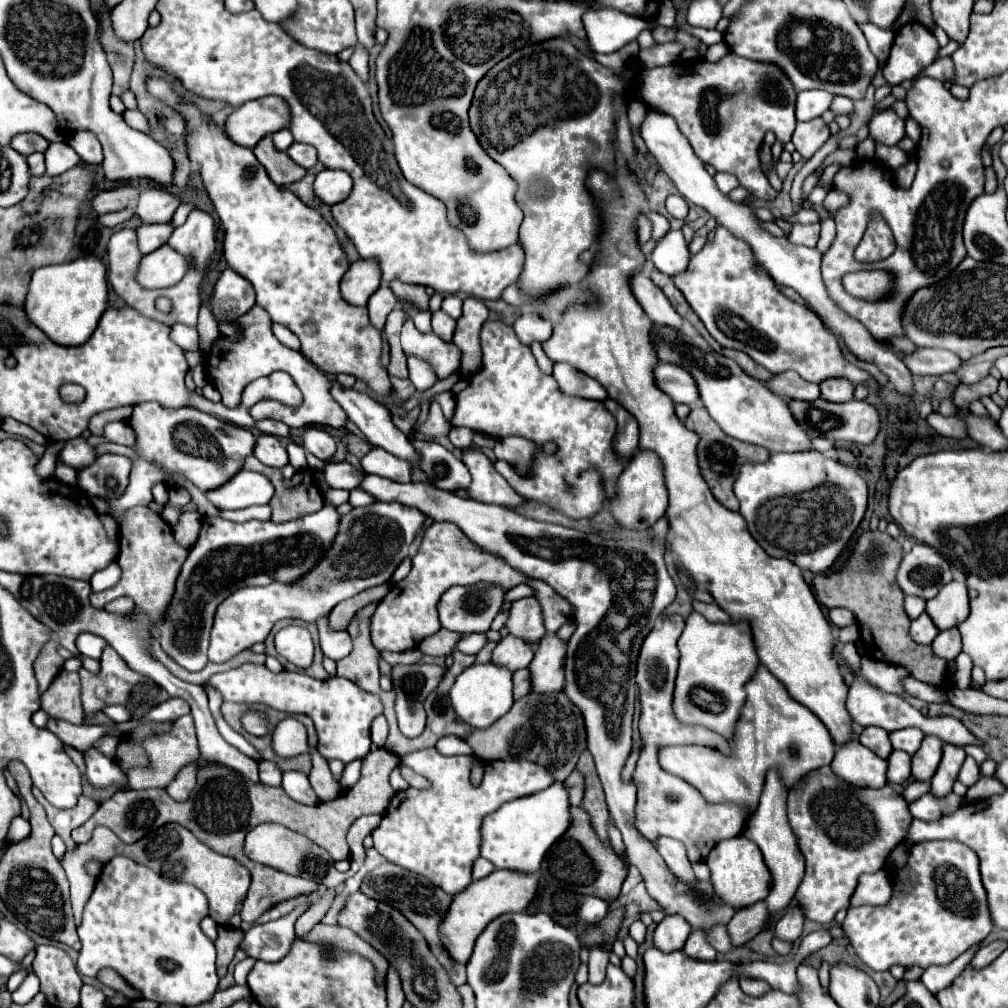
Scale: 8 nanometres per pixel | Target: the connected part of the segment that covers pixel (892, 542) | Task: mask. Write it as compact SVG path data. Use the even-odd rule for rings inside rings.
M869 531L859 539L849 563L839 573L817 575L813 579L813 587L815 587L819 603L825 605L827 609L845 607L853 611L859 631L861 631L861 639L865 645L869 645L869 651L873 651L875 661L903 665L911 669L911 673L917 679L929 685L943 687L947 661L935 657L933 653L929 659L931 647L911 643L911 637L909 637L911 621L903 611L903 593L895 583L895 573L901 563L901 557L903 557L901 543L897 539L889 537L887 533Z

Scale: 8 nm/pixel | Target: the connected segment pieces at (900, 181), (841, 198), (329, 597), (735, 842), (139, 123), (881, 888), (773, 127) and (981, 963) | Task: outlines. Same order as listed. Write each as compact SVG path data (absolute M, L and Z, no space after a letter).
M909 153L909 155L911 155L911 161L909 161L907 165L903 165L901 169L895 171L895 181L897 181L897 185L903 187L903 189L911 187L913 177L915 177L915 171L917 171L917 163L915 163L915 159L913 159L913 153Z
M833 189L833 191L825 197L825 201L823 201L823 205L825 205L825 209L827 209L829 213L835 213L839 207L843 207L843 205L847 205L847 203L849 203L847 195L843 195L843 191L839 191L839 189Z
M377 501L365 507L355 507L341 517L335 543L331 543L317 565L307 575L299 577L299 581L273 581L267 587L243 587L231 593L217 607L207 653L209 661L223 663L249 649L251 645L263 643L273 629L273 623L281 619L301 619L307 623L317 623L321 617L329 615L331 609L343 599L349 599L369 587L387 583L395 567L407 557L407 547L411 545L415 533L421 529L423 521L423 513L401 503Z
M739 835L739 837L733 837L733 839L719 841L717 847L711 849L711 853L707 855L705 863L711 869L713 891L729 907L743 909L743 907L755 905L757 901L763 901L767 897L771 873L769 873L767 865L763 863L763 855L761 855L759 847L753 841L749 841L747 837Z
M125 111L125 113L123 113L123 119L125 119L125 123L127 123L129 127L139 129L139 131L143 131L143 133L147 133L147 135L151 133L149 123L147 123L147 117L141 115L141 111Z
M885 871L861 875L857 889L849 901L849 907L857 905L885 905L891 897L891 883L885 875Z
M733 53L725 55L717 65L701 59L679 61L667 67L643 69L639 75L639 93L643 101L675 117L679 131L689 139L703 163L715 167L715 171L735 175L739 185L757 199L773 201L777 197L777 191L761 171L757 149L765 131L773 131L777 139L789 141L797 123L797 91L783 69L773 63L733 57Z
M993 941L991 945L981 947L981 949L975 953L975 957L971 959L969 967L973 967L973 969L983 969L983 967L987 967L989 963L993 963L1005 949L1007 949L1007 941Z

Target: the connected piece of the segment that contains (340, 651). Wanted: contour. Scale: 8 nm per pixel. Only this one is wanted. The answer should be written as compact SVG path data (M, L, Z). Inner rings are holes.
M327 617L321 619L321 623L319 623L319 637L321 637L321 641L319 641L321 651L335 661L343 659L352 650L352 639L349 633L346 630L333 630L331 633L329 625L327 625Z

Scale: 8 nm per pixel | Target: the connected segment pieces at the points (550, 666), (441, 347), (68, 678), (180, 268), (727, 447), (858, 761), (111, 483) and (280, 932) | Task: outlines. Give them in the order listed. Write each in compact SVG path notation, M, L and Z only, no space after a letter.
M545 635L537 649L535 657L529 663L531 673L531 691L555 693L563 689L563 659L565 643L557 635Z
M407 317L405 325L403 325L401 345L403 345L405 353L417 355L417 357L429 361L439 379L445 379L447 373L451 375L453 371L459 369L459 361L461 361L459 349L453 343L443 343L435 333L427 333L427 335L419 333L415 329L411 317Z
M59 671L49 689L41 695L41 709L49 717L69 723L83 723L83 707L79 699L79 673Z
M163 245L141 259L137 279L141 287L165 289L179 283L187 273L187 267L189 261L183 255L175 253L169 245Z
M703 405L691 409L685 425L687 425L687 429L695 431L699 435L699 439L701 439L699 445L697 445L697 457L699 457L699 467L701 467L703 479L707 481L711 493L727 509L739 511L739 501L737 501L737 497L733 495L733 489L731 489L733 481L737 479L739 467L743 463L747 463L747 461L751 461L751 463L765 463L769 459L769 451L763 449L763 447L749 445L749 443L743 443L743 441L727 437L723 431L719 431L719 425L709 417L709 413L707 413L707 409Z
M847 741L835 749L831 761L835 775L843 777L855 787L883 787L887 785L885 771L887 761L879 759L873 751L863 747L859 741Z
M99 455L95 463L79 471L79 487L101 499L119 499L129 481L131 461L119 455Z
M299 905L289 915L277 921L269 921L265 925L253 925L245 933L239 949L243 949L249 957L261 961L279 961L281 957L287 955L289 945L295 939L293 923L305 909L307 905Z

